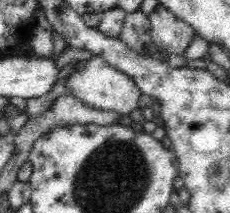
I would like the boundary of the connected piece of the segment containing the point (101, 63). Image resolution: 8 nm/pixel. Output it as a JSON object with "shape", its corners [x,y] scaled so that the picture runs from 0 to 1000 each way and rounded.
{"shape":[[[396,263],[391,277],[361,291],[361,324],[326,329],[287,362],[287,446],[326,455],[378,502],[504,521],[539,549],[604,507],[613,437],[570,366],[552,366],[535,343],[470,305],[435,263]]]}

